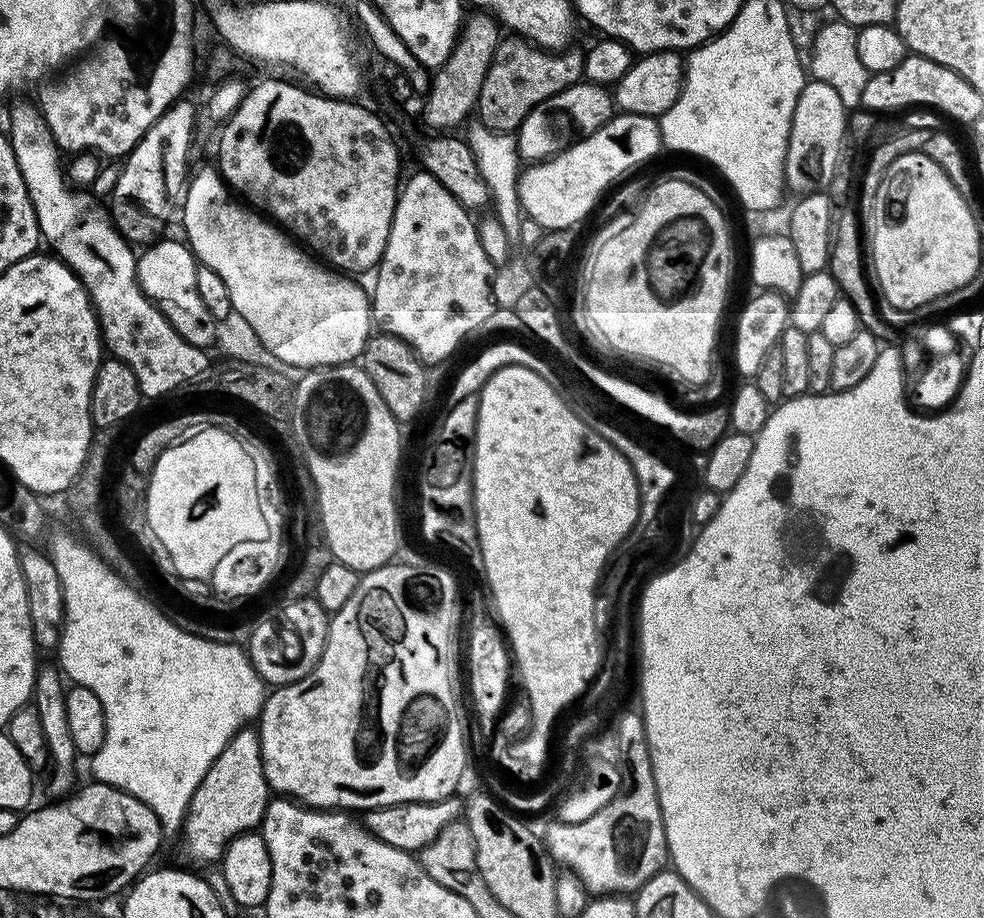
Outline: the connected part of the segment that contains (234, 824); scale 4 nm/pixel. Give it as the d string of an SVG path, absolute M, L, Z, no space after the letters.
M244 727L232 736L222 754L212 763L203 781L196 788L185 813L182 837L189 856L198 862L216 863L223 857L229 841L244 831L255 829L264 819L270 789L265 780L261 761L259 733Z

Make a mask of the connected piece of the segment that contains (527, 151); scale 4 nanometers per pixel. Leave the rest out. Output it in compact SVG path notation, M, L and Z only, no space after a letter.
M581 82L554 94L524 117L515 133L519 155L528 162L551 160L577 138L597 132L614 115L614 96L603 84Z

